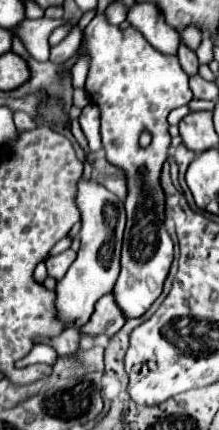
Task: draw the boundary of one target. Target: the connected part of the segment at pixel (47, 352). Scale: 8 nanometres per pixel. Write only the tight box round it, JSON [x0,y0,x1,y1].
[16,345,58,369]

